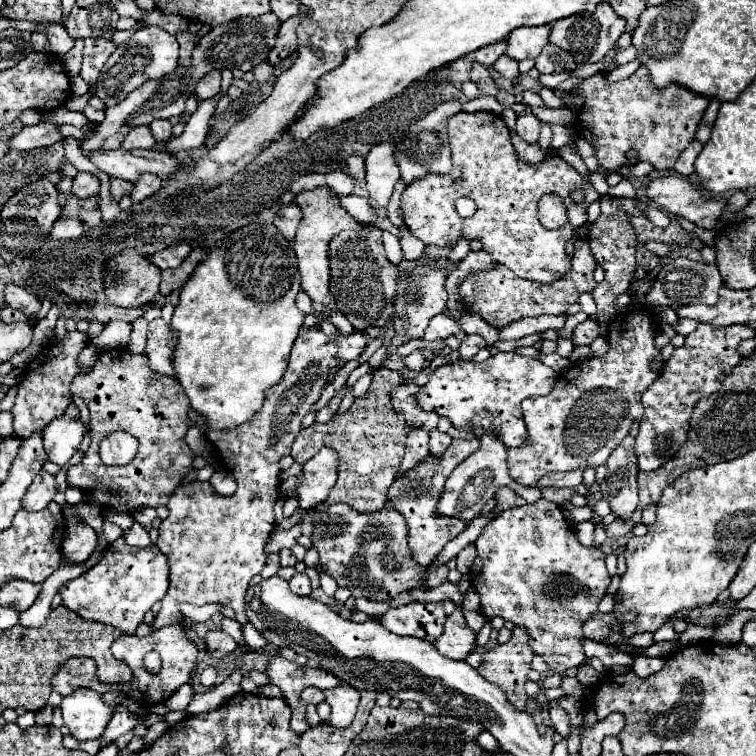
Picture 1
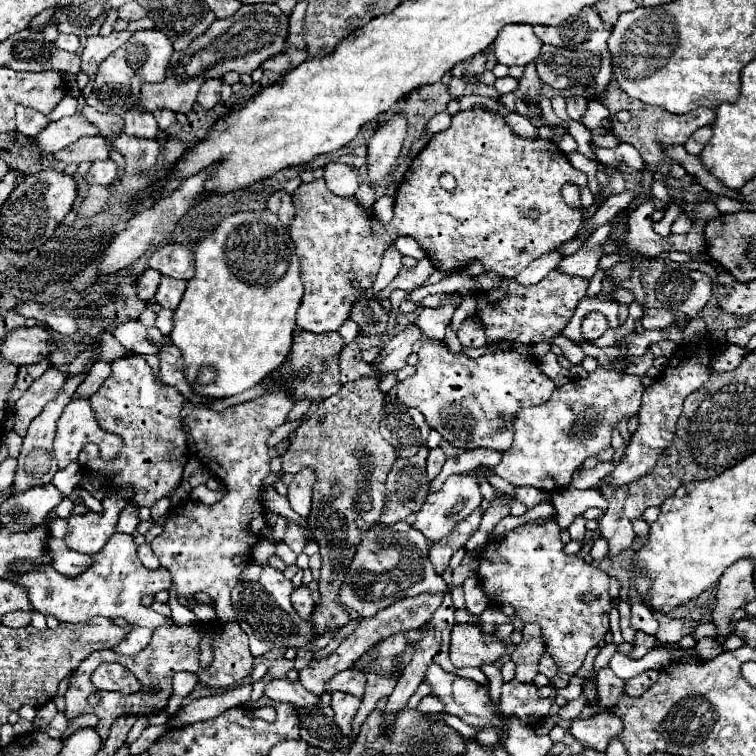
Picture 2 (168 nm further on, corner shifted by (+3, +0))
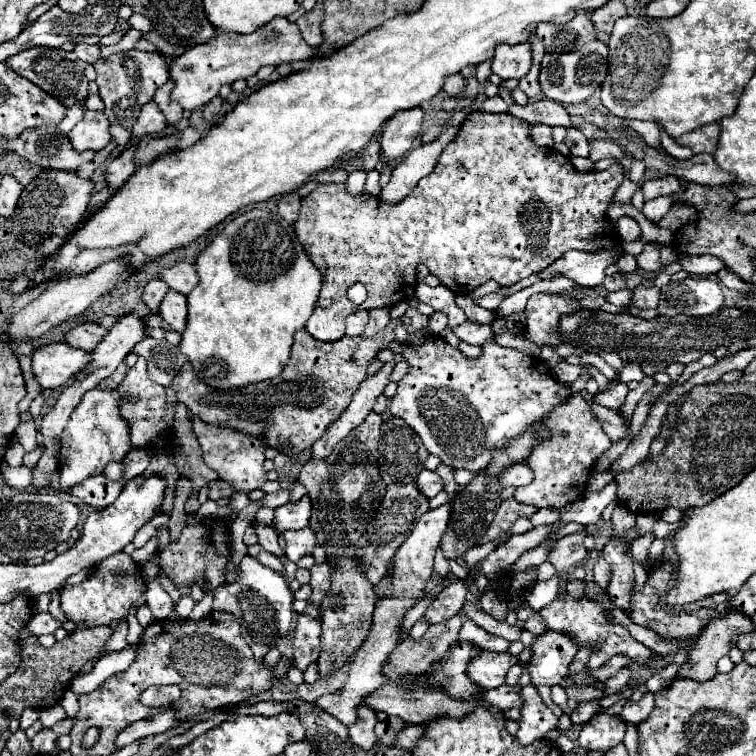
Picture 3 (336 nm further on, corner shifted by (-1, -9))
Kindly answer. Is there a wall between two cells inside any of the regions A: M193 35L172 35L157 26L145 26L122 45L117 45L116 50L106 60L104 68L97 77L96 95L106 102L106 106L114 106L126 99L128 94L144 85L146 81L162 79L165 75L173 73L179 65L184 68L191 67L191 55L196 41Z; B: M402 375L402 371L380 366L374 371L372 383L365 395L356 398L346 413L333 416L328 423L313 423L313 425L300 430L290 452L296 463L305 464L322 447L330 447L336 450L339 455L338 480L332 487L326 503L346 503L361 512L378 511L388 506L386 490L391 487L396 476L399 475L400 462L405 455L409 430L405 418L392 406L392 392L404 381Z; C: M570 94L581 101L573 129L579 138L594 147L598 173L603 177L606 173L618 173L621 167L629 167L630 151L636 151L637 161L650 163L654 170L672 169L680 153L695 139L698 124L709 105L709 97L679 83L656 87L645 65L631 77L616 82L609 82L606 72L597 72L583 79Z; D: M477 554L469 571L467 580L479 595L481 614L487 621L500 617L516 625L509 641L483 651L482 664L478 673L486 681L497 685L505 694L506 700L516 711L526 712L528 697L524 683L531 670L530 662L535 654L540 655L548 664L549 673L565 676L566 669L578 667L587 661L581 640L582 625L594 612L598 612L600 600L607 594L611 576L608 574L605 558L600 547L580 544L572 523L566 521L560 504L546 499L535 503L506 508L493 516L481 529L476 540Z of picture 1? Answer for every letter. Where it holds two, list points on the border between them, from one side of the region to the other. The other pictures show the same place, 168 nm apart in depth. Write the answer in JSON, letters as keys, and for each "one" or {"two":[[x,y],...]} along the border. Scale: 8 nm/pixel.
{"A":{"two":[[175,36],[178,44],[178,62],[180,64]]},"B":"one","C":"one","D":{"two":[[516,626],[521,626],[526,632],[527,643],[535,653]]}}

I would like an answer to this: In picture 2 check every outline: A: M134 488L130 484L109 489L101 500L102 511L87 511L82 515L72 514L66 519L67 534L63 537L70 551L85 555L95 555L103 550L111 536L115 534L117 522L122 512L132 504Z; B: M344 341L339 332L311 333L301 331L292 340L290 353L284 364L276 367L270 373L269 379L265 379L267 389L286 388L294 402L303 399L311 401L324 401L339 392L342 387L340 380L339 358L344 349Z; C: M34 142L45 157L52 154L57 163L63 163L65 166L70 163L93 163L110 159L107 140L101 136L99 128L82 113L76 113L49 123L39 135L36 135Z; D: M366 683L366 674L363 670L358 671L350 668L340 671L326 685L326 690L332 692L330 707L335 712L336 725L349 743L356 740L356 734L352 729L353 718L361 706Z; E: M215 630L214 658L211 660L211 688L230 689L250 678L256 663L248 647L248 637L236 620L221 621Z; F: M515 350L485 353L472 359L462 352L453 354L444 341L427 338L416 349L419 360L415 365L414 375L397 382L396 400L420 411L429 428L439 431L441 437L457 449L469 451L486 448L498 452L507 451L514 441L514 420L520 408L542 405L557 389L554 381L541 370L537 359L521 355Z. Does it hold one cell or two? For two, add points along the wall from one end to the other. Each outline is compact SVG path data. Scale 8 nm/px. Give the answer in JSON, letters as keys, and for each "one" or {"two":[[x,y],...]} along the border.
{"A":"one","B":"one","C":{"two":[[100,134],[82,136],[65,148],[51,153]]},"D":{"two":[[332,692],[338,690],[361,698]]},"E":"one","F":"one"}

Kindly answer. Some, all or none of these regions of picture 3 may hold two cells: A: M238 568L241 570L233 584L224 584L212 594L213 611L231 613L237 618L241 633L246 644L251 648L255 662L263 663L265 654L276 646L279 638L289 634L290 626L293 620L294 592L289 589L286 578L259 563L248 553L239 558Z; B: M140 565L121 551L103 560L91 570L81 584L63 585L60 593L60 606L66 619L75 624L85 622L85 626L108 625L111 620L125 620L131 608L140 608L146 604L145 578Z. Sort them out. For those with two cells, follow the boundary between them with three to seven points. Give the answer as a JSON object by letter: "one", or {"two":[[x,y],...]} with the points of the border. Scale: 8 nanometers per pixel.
{"A":"one","B":"one"}

